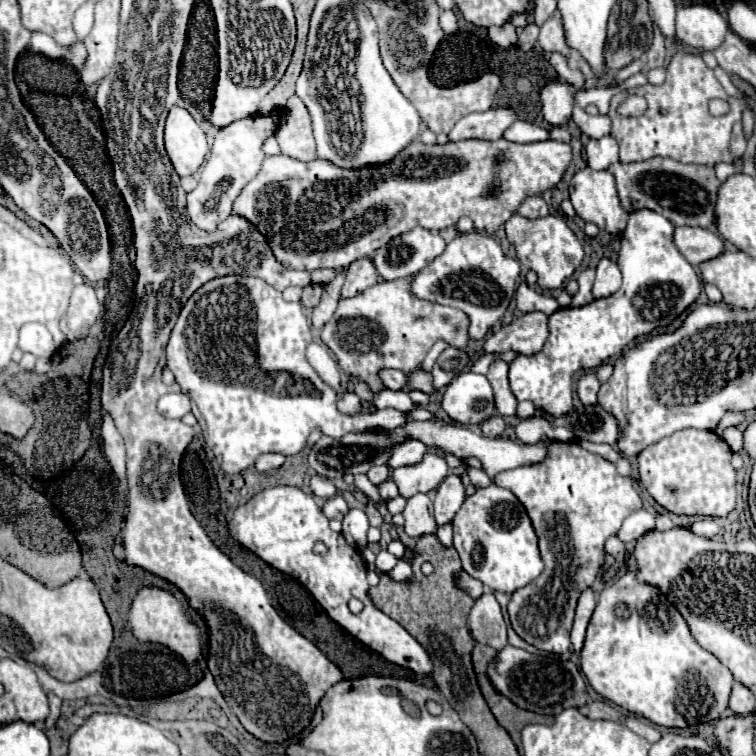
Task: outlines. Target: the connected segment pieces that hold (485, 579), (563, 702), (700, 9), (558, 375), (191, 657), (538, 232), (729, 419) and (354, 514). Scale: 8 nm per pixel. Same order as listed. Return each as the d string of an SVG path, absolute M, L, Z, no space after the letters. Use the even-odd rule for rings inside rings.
M490 484L466 496L462 508L452 520L454 548L460 554L462 568L484 586L512 594L530 584L542 572L544 564L538 550L538 538L520 500L506 488Z
M504 646L492 664L488 664L488 680L508 700L512 700L516 706L538 712L538 714L560 714L566 708L580 708L588 702L586 694L586 682L578 670L578 666L570 660L560 660L556 654L530 654L526 650Z
M704 5L679 6L676 13L676 38L696 50L716 50L728 32L724 20L714 8Z
M636 210L630 214L628 226L620 238L620 252L618 252L618 268L622 272L622 286L608 298L594 300L580 308L556 310L550 316L550 322L548 322L550 336L544 348L534 356L518 354L516 360L510 364L510 388L518 400L532 400L536 410L544 414L552 414L552 416L566 414L572 408L572 374L574 372L598 368L612 356L620 354L620 350L628 342L632 342L636 336L648 334L672 322L698 298L702 290L702 282L696 270L692 268L692 264L688 264L688 260L676 248L672 240L672 232L674 232L672 222L652 210Z
M146 586L142 588L128 612L128 622L132 626L132 634L140 640L140 642L152 642L152 644L164 644L168 650L172 650L174 654L178 654L184 662L194 664L202 658L202 636L200 636L200 628L196 622L192 622L184 610L182 604L168 592L168 590L160 590L154 586Z
M514 214L506 222L506 238L514 246L518 260L534 270L538 274L538 284L542 288L560 288L564 286L580 268L584 260L584 248L576 234L566 226L566 222L560 216L546 216L546 218L536 218L528 220L520 214Z
M728 412L724 415L722 420L719 422L718 426L715 428L714 432L721 436L723 431L731 426L738 426L745 422L746 418L743 413L740 412Z
M356 508L350 510L342 520L342 536L350 546L362 550L368 544L366 534L368 534L368 518L364 510L356 510Z

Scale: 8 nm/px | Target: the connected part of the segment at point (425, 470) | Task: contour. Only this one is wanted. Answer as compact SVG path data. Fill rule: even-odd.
M426 452L420 464L392 470L392 480L398 484L400 496L404 498L410 498L418 492L436 490L446 476L448 476L448 464L444 456L436 452Z

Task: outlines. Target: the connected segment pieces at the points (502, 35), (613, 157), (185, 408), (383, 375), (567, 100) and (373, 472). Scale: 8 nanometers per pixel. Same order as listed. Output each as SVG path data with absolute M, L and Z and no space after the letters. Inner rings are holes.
M506 22L502 26L490 26L488 36L500 48L508 48L508 46L516 44L516 30L514 30L514 26L510 22Z
M604 136L600 140L590 140L586 144L586 162L594 170L604 170L618 162L618 144L614 136Z
M182 392L164 394L158 400L158 412L162 416L168 416L168 418L182 418L184 414L190 412L190 400Z
M382 368L382 370L378 372L378 376L380 376L380 380L384 382L384 386L390 388L390 390L402 390L402 388L406 388L406 386L410 384L410 374L402 372L402 370Z
M552 82L542 90L542 114L552 126L564 126L570 120L574 108L572 86L564 82Z
M376 466L376 468L370 468L368 470L368 478L370 478L372 484L384 482L388 476L390 476L390 468L388 466Z

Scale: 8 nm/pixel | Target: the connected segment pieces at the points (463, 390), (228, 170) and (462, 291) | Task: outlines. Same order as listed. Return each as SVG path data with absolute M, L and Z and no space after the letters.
M464 372L446 386L440 406L454 422L480 424L494 414L492 386L482 374Z
M278 108L276 112L270 112L268 116L254 114L254 116L232 122L230 126L218 130L218 134L214 138L214 144L212 144L210 160L206 162L206 166L202 170L200 184L196 186L196 190L188 192L186 210L188 210L190 220L198 228L202 228L206 232L212 232L212 230L216 230L216 226L222 220L226 220L230 216L236 196L260 172L260 164L266 158L266 154L262 150L262 144L270 136L276 134L276 128L280 128L280 120L284 120L284 108Z
M470 232L458 234L432 264L410 278L410 292L428 302L448 304L460 308L470 318L470 340L484 340L492 332L492 326L504 316L514 292L516 278L520 274L520 262L504 256L500 244L488 234Z

